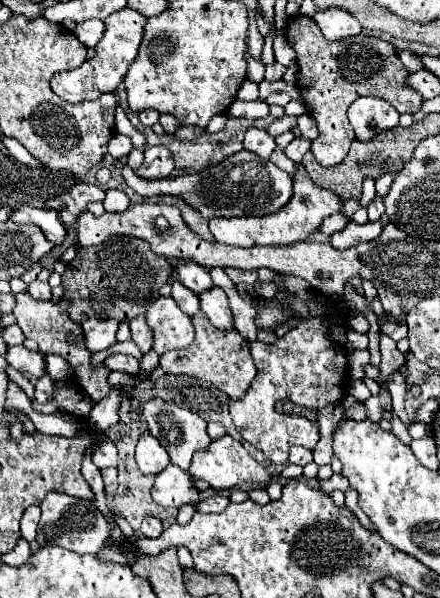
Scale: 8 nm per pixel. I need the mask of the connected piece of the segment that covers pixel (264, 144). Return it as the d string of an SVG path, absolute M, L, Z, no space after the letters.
M248 129L246 135L244 135L244 149L250 151L250 153L256 153L258 157L262 159L268 159L270 153L274 151L276 143L274 143L274 137L268 135L264 129Z

